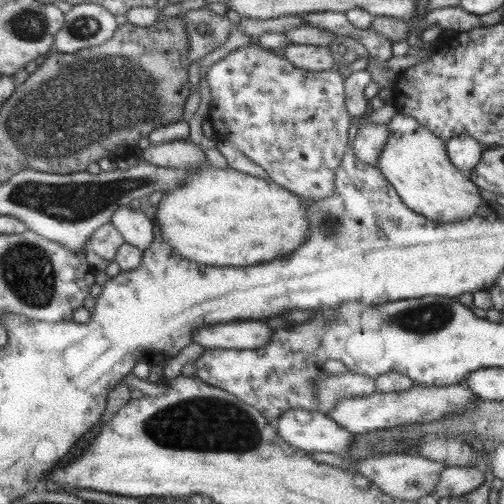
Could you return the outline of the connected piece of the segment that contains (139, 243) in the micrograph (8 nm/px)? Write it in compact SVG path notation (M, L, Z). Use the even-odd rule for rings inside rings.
M130 206L118 207L111 216L111 223L120 231L124 241L146 250L154 240L154 220L148 218L140 209Z

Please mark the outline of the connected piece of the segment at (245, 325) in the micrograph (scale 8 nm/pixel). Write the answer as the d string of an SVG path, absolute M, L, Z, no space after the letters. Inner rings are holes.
M240 319L199 326L191 334L191 342L204 348L253 349L268 344L272 333L264 320Z

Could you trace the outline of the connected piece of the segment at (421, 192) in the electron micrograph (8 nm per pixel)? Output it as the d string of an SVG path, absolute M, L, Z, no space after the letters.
M398 112L388 122L388 128L389 135L380 153L377 167L382 171L386 180L396 189L402 202L410 210L425 216L432 222L460 222L472 218L483 203L480 189L472 182L471 178L462 176L460 169L452 164L447 153L446 141L443 141L426 127L422 127L415 118Z

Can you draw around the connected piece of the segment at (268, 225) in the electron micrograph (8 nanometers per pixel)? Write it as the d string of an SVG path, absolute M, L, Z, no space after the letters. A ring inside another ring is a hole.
M210 165L199 172L193 172L180 188L166 192L165 198L156 207L156 223L160 225L164 240L168 240L168 246L186 260L210 266L254 266L282 258L304 245L310 227L304 197L294 194L272 179L244 174L230 167L217 168Z

